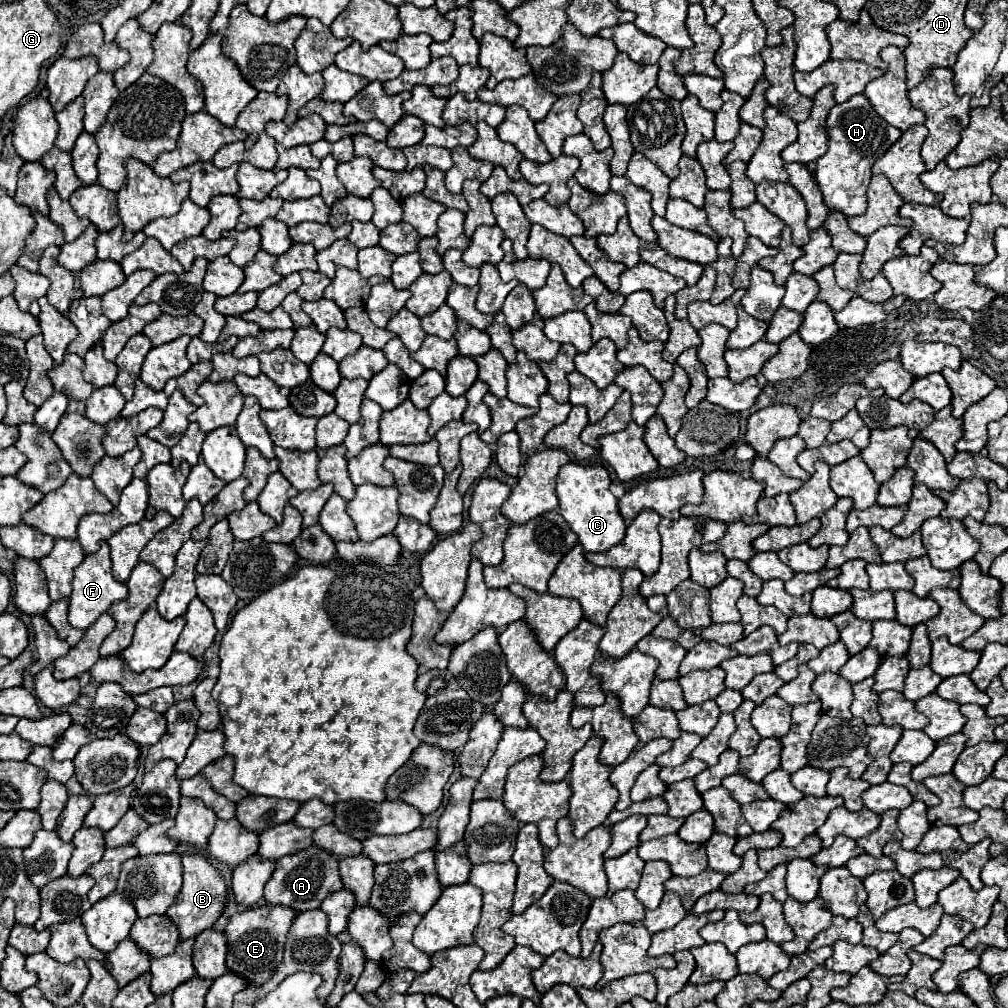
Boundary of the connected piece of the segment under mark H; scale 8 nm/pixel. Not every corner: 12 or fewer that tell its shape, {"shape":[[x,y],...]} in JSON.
{"shape":[[864,94],[828,114],[824,204],[866,212],[870,168],[898,138]]}

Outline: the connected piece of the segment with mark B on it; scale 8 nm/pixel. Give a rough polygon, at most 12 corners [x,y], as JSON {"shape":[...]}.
{"shape":[[182,854],[184,886],[166,916],[180,940],[212,928],[226,884],[200,854]]}

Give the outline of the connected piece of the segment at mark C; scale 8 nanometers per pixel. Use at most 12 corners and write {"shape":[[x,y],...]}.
{"shape":[[562,466],[562,518],[586,552],[622,542],[626,524],[604,466]]}

